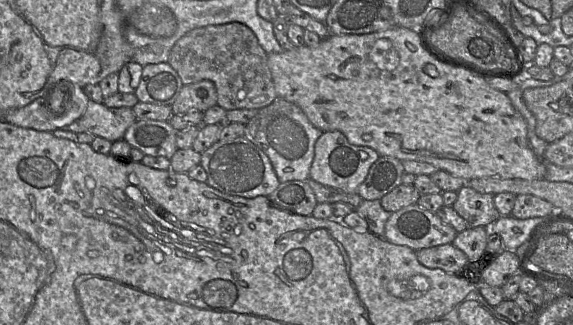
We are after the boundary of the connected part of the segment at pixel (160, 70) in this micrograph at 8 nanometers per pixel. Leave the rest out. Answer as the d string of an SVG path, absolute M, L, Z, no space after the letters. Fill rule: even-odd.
M168 62L143 66L135 96L140 102L171 106L183 87L182 80Z

